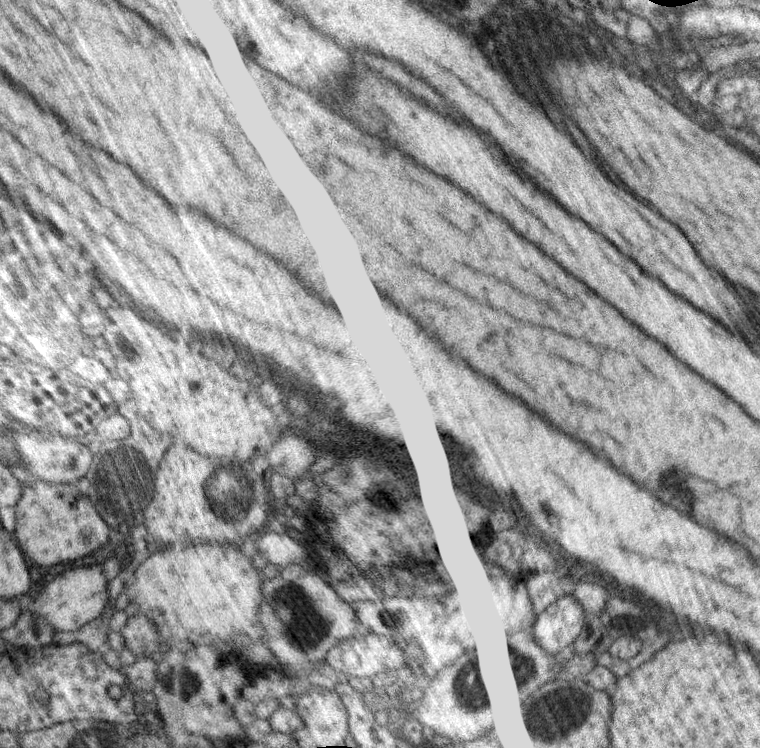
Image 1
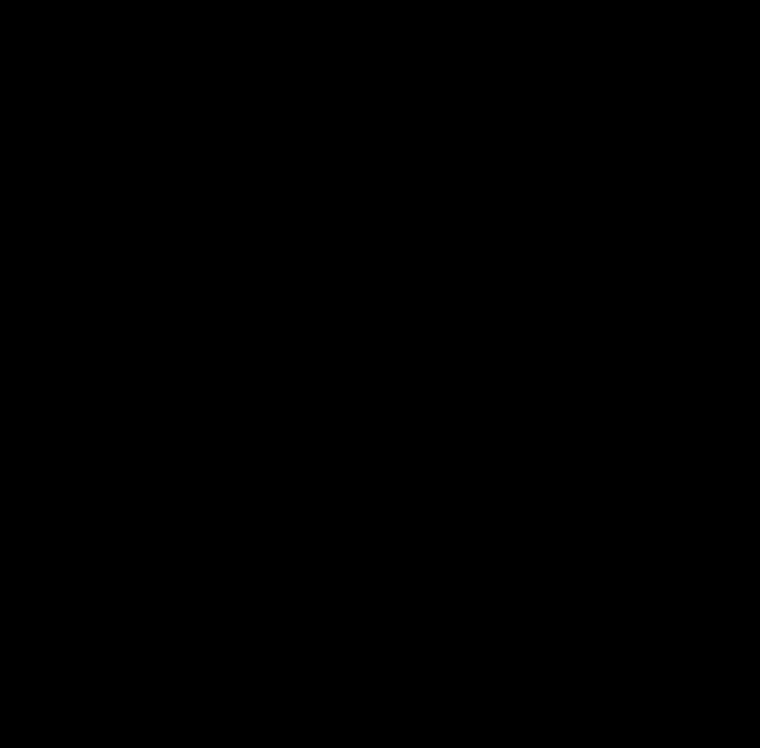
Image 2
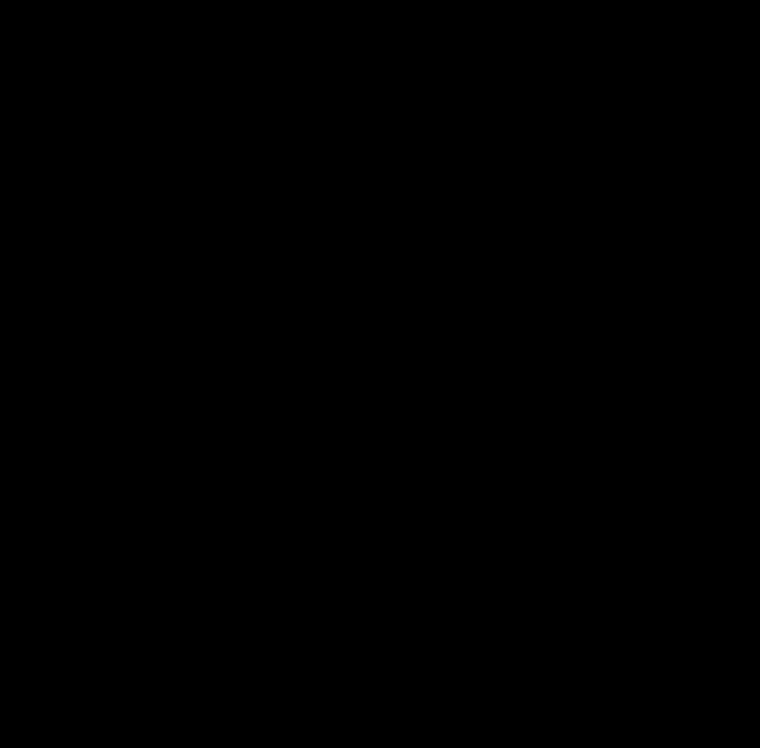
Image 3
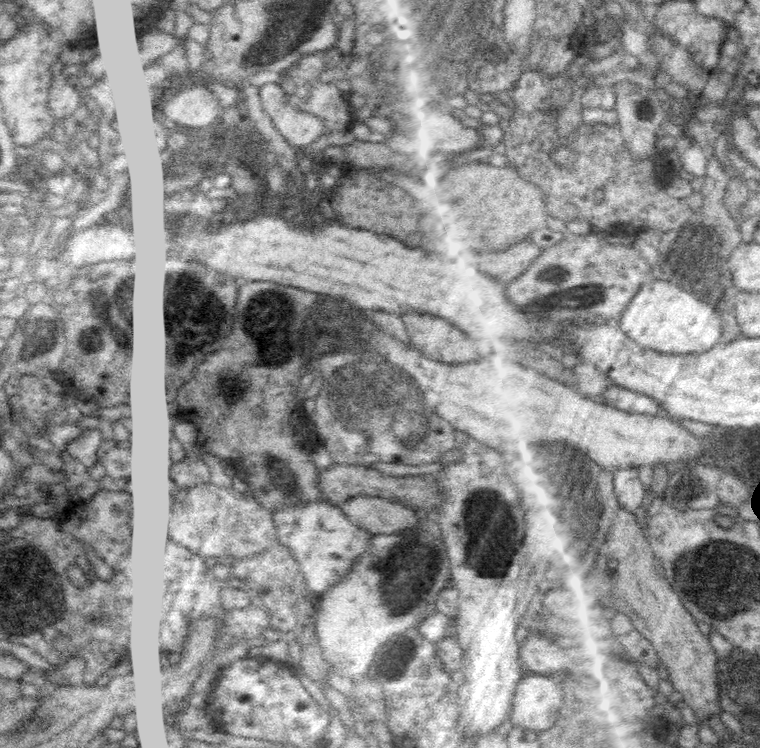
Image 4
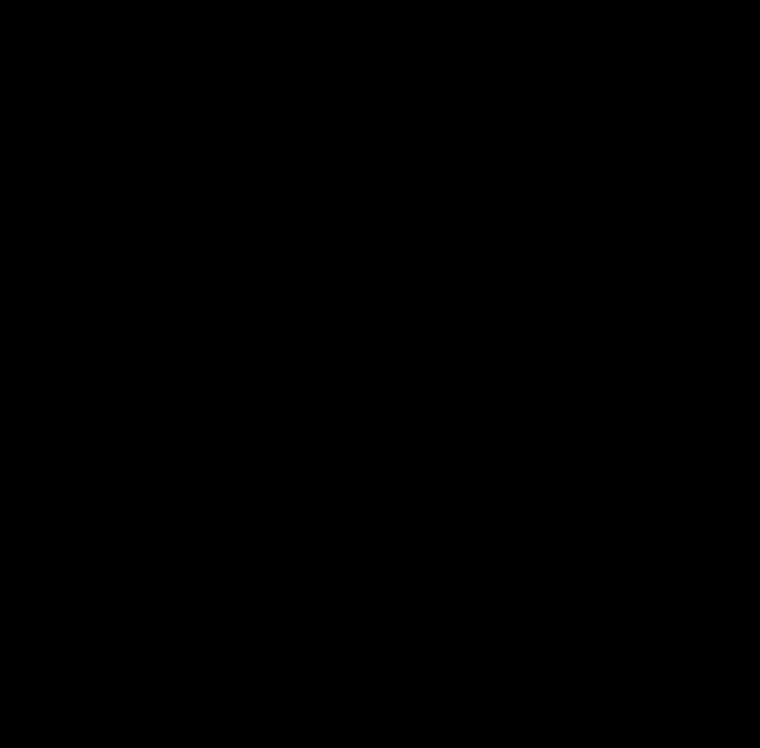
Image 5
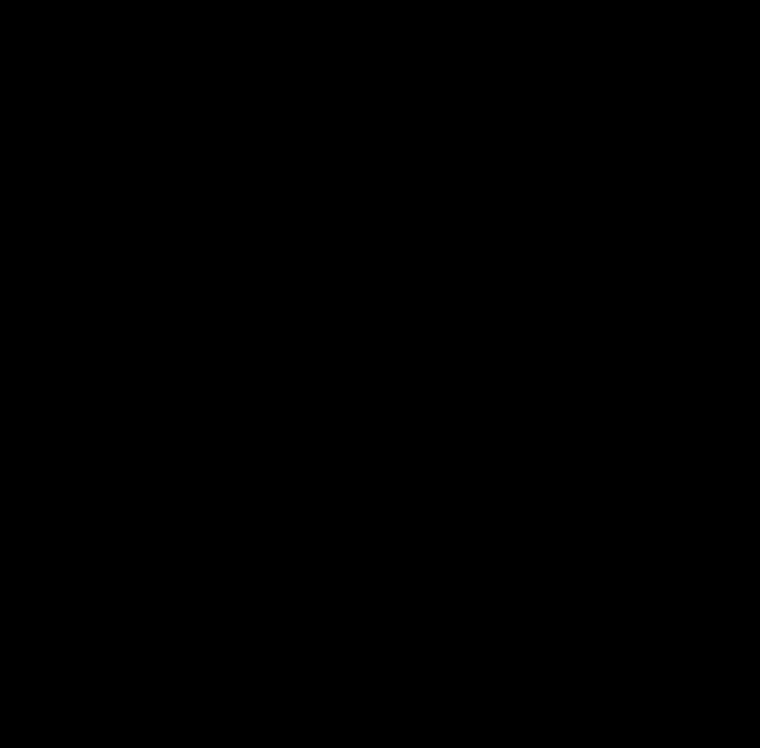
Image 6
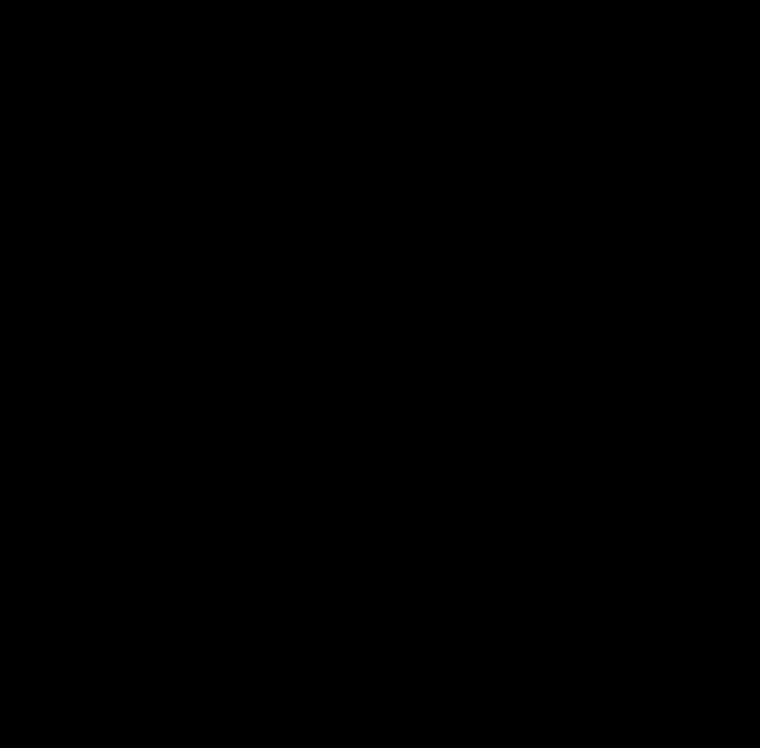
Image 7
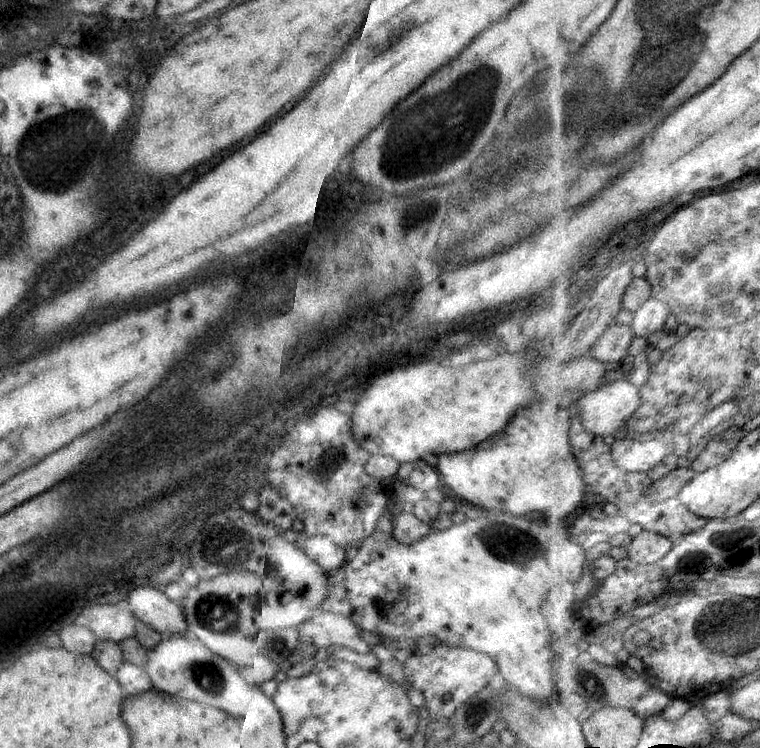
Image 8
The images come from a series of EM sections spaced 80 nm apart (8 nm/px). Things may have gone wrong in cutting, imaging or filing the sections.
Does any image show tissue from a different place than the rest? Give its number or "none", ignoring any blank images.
4

